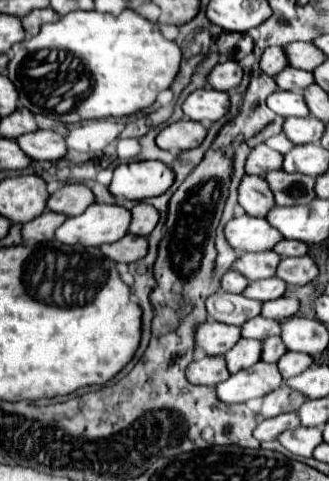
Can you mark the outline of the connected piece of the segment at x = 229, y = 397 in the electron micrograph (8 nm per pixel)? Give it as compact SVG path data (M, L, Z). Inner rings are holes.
M258 362L248 370L232 374L216 386L216 394L224 404L240 404L252 398L264 398L268 392L282 386L282 376L276 364Z

